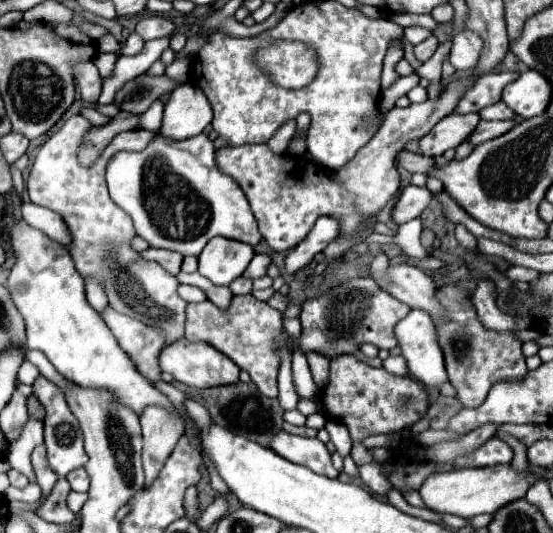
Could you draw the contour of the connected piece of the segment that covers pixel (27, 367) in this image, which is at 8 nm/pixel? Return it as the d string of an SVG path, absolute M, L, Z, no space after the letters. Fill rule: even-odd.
M23 361L21 369L19 369L19 383L33 385L33 381L37 379L37 375L39 375L39 369L37 369L33 363L29 363L29 361Z

